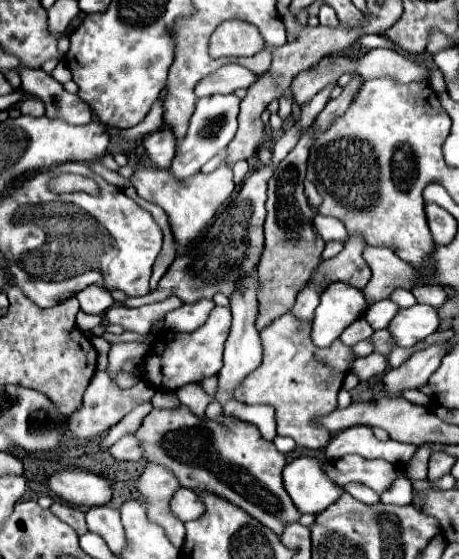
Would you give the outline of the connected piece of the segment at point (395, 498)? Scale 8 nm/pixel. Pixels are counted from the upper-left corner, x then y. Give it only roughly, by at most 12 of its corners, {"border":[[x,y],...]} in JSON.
{"border":[[398,478],[380,494],[380,502],[406,506],[412,502],[412,484]]}

